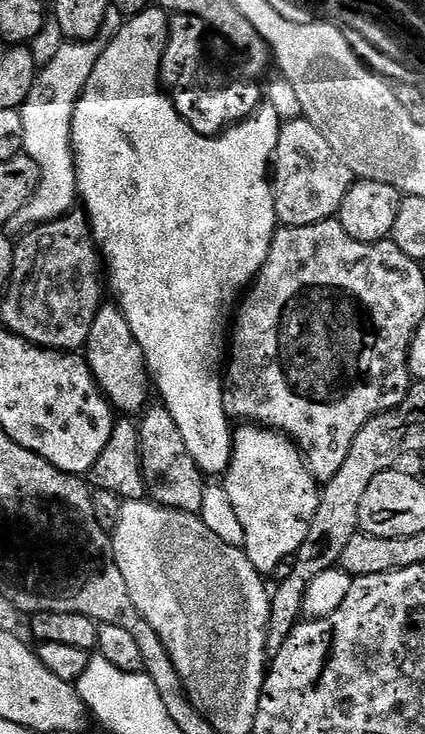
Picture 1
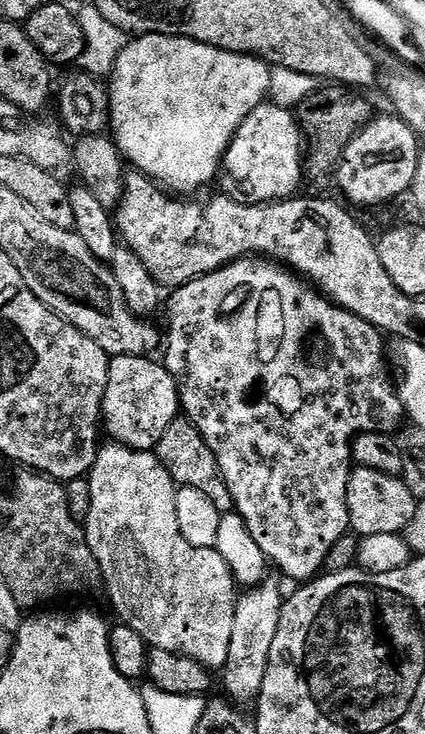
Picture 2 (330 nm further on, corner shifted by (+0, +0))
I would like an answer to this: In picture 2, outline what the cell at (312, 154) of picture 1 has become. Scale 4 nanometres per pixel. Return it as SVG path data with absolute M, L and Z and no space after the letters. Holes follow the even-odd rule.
M271 102L259 104L234 134L224 155L218 177L223 195L243 204L276 204L297 195L305 183L304 158L306 141L300 131L300 121L289 109Z

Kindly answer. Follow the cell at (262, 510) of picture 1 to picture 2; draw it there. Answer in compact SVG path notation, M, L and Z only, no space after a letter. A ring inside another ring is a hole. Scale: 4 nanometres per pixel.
M271 578L265 579L263 583L251 590L239 593L234 614L234 634L230 634L230 654L226 654L226 662L222 669L224 688L228 691L226 696L229 701L240 706L248 706L259 700L262 682L266 678L266 670L270 666L270 649L274 646L274 638L278 634L278 622L285 599L285 593L280 593L279 586Z

